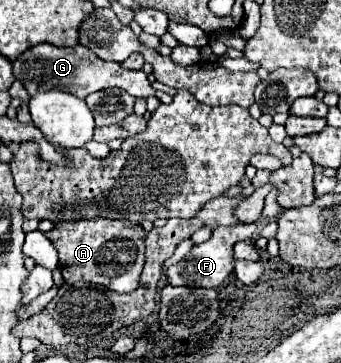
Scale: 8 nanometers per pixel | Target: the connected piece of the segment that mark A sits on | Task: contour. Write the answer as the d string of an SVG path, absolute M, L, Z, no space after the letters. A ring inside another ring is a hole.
M82 219L70 223L58 223L46 233L58 251L58 267L68 285L86 281L102 285L116 293L130 293L138 287L144 267L144 237L146 231L140 225L124 225L116 219Z

